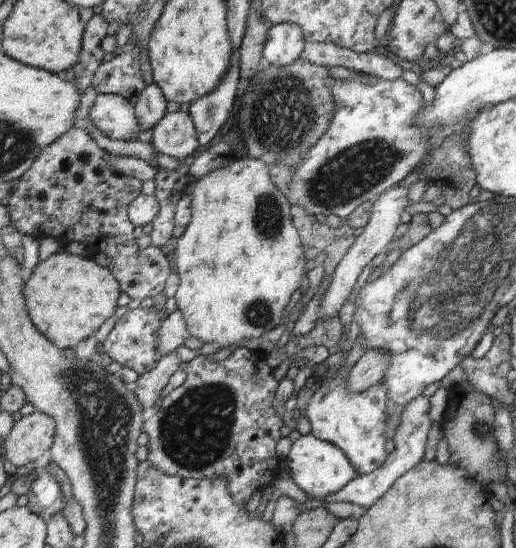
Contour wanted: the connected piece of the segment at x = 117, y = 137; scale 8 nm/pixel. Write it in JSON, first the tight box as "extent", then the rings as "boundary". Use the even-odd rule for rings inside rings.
{"extent":[87,93,140,142],"boundary":[[[98,93],[87,118],[94,121],[95,126],[115,142],[137,140],[137,134],[140,133],[136,107],[121,95]]]}

